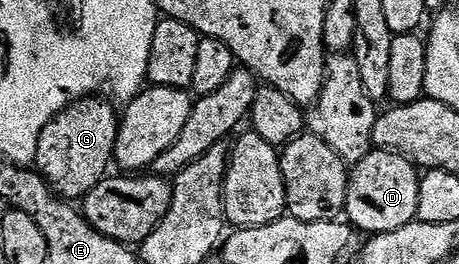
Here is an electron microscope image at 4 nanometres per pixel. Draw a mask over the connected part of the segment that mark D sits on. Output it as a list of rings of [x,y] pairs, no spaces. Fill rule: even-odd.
[[[374,148],[350,170],[345,217],[355,231],[363,230],[366,236],[387,234],[417,219],[419,200],[419,167],[400,153]]]

